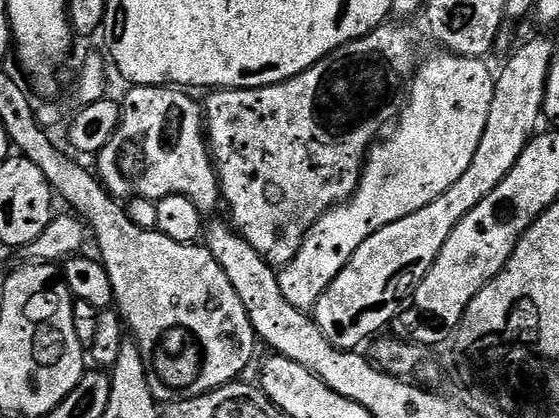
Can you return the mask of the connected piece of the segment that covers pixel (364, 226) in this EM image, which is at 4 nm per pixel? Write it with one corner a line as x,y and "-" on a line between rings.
451,53
439,54
430,56
425,63
423,60
417,66
410,80
412,88
408,91
408,104
403,104
395,124
396,132
392,139
385,138
369,150
356,192
340,206
327,211
310,229
310,233
306,233
302,249
298,249
294,261
279,268
282,297
286,297
286,301
290,301
290,305
299,311
311,312
315,308
322,293
326,293
338,273
342,273
362,241
366,241
378,229
430,205
430,201
442,197
442,193
449,191
454,181
458,181
466,169
470,169
470,161
474,161
474,153
478,153
478,141
482,141
482,133
486,129
486,117
490,117
490,101
494,101
494,71
487,67
484,59
471,59

